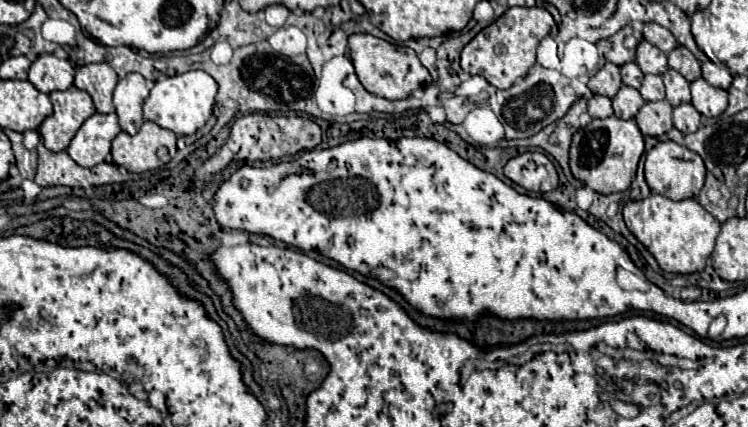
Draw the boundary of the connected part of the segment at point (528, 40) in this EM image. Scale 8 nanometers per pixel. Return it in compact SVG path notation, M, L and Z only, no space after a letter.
M514 6L508 8L496 22L478 32L462 50L462 70L486 78L492 86L506 90L516 78L526 76L536 62L536 48L544 36L550 34L554 18L546 8Z

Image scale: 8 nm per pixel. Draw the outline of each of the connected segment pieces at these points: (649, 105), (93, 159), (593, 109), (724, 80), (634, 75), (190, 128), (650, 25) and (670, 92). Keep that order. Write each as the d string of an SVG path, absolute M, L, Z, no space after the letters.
M666 100L646 102L636 114L636 124L644 136L664 136L674 128L672 106Z
M96 112L80 126L80 130L72 138L66 152L70 154L70 158L76 164L80 164L84 168L92 168L106 160L106 156L110 154L110 142L120 132L122 130L118 126L116 114L98 114Z
M594 94L588 100L588 114L592 118L608 118L608 116L612 116L612 102L610 102L610 98Z
M710 60L702 64L702 78L706 82L710 82L712 86L722 88L722 90L728 90L730 84L732 84L732 74L726 68L722 68L722 66L718 66L718 64L710 62Z
M628 62L628 64L624 64L620 70L622 70L622 82L624 82L626 86L640 88L640 82L642 82L644 74L642 74L642 70L638 68L636 62Z
M190 70L184 74L176 74L176 76L168 76L164 80L158 80L152 86L150 96L144 102L144 120L152 120L158 126L172 130L178 136L194 134L212 116L216 90L218 90L216 80L202 70Z
M646 22L642 34L644 34L644 40L648 40L648 42L654 44L654 46L658 46L658 48L660 48L662 52L666 52L666 54L678 46L674 34L672 34L670 30L666 30L664 26L656 24L656 22Z
M668 70L662 74L664 78L664 86L666 86L666 100L672 104L672 106L678 106L678 104L684 104L684 102L690 102L690 82L678 74L676 70Z

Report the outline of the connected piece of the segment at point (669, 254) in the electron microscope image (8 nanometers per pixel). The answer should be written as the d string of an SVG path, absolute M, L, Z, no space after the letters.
M652 194L640 202L628 202L624 206L624 222L628 230L648 248L664 272L692 274L702 272L706 260L714 252L720 222L706 212L694 198L674 202L666 196Z

